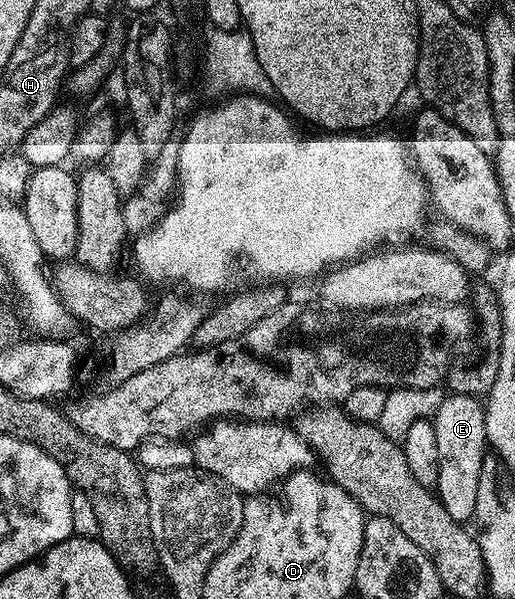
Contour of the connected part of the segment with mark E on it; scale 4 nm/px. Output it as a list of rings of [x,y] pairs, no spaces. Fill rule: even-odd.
[[[447,394],[433,417],[437,438],[437,478],[433,491],[438,496],[441,506],[449,512],[449,518],[460,522],[470,521],[474,517],[477,482],[481,482],[483,458],[489,452],[484,407],[484,401],[478,396]]]

